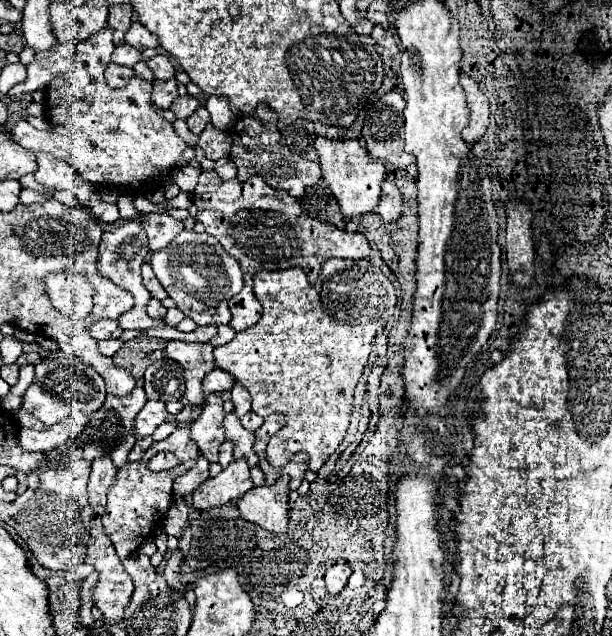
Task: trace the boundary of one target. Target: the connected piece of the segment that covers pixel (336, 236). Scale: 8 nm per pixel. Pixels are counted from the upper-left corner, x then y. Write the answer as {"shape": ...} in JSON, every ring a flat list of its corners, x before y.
{"shape":[[202,170,198,186,192,194,192,202,198,208,196,218,204,224,206,232,212,234,232,258,240,262,244,272,244,288,240,294,228,300,232,310,230,326,240,332,256,324,262,316,262,306,252,292,252,274,256,270,284,270,300,266,308,280,314,282,320,264,328,258,368,258,370,246,364,234,346,232,330,222,320,222,302,214,300,204,284,190,272,190,268,184,262,184,260,176,252,176,246,182,222,180,216,170]]}

